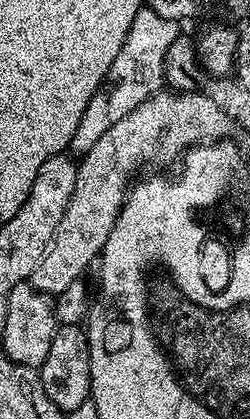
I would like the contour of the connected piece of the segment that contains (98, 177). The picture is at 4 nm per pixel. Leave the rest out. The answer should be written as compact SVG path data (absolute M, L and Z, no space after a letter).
M203 91L154 93L141 103L141 107L129 111L125 119L113 123L113 127L97 139L97 144L82 154L78 162L77 187L73 187L69 207L61 223L57 223L53 239L31 272L29 283L32 288L56 297L70 283L80 280L91 264L96 264L109 239L109 231L113 231L113 223L117 223L119 208L127 199L129 186L138 169L146 165L171 165L175 160L176 164L187 150L224 140L230 134L227 133L231 129L230 115L205 94Z

